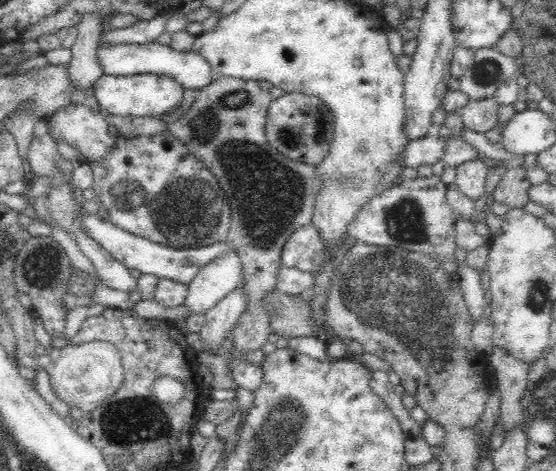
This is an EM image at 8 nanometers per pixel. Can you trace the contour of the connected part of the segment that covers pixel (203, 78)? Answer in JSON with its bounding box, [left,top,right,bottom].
[96,40,218,90]

